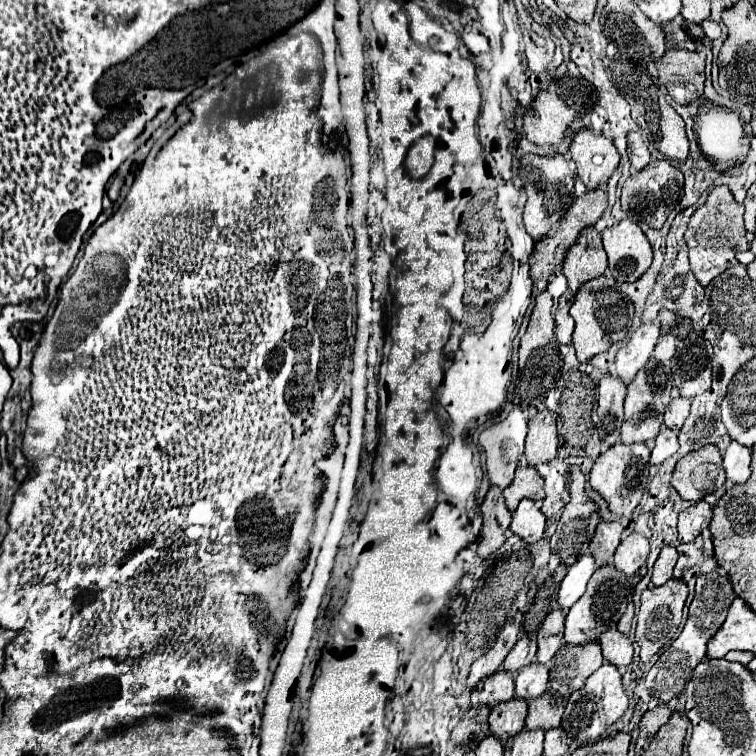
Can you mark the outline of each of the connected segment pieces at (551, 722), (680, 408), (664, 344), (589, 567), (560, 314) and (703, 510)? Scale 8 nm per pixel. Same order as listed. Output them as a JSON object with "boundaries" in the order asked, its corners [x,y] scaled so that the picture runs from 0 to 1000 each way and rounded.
{"boundaries":[[[[721,914],[721,919],[713,919],[713,925],[702,925],[694,962],[718,967],[739,962],[745,938],[747,938],[745,922],[734,919],[734,914]]],[[[909,525],[890,528],[880,544],[880,562],[885,567],[901,567],[906,554],[911,552],[911,538],[914,538],[914,528],[909,528]]],[[[888,440],[874,443],[869,456],[866,456],[866,467],[864,467],[866,475],[880,480],[880,478],[885,478],[890,472],[890,467],[893,467],[893,443],[888,443]]],[[[771,731],[763,739],[763,745],[753,750],[753,758],[742,769],[742,779],[739,779],[739,800],[747,811],[774,784],[774,774],[782,766],[782,761],[787,758],[787,753],[790,753],[790,745],[782,731]]],[[[753,401],[737,406],[734,411],[734,446],[739,454],[755,454],[758,422],[753,417]]],[[[935,663],[917,665],[911,673],[898,679],[898,694],[896,694],[898,716],[901,718],[917,716],[930,700],[938,697],[938,687],[940,687],[940,668]]]]}

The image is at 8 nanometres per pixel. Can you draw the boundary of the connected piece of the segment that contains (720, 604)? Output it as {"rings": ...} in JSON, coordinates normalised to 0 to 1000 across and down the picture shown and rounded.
{"rings":[[[948,755],[943,758],[925,758],[922,761],[922,774],[919,774],[919,790],[911,800],[911,819],[906,824],[903,837],[888,851],[888,856],[882,861],[877,861],[877,866],[869,872],[869,877],[858,885],[853,906],[861,911],[861,917],[874,927],[882,930],[885,925],[896,922],[909,898],[914,896],[917,885],[922,882],[925,874],[933,872],[935,864],[935,848],[946,840],[946,835],[954,829],[954,824],[962,816],[964,800],[972,792],[967,769],[962,761],[951,761]]]}

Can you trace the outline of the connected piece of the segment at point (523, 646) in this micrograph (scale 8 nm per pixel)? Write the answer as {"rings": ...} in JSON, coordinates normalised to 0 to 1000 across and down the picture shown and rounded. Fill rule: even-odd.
{"rings":[[[692,840],[692,843],[681,851],[681,856],[676,858],[676,864],[668,869],[665,885],[668,885],[668,888],[676,888],[676,890],[684,890],[689,882],[694,882],[694,880],[700,880],[700,877],[708,874],[708,864],[710,864],[710,858],[708,858],[705,843]]]}

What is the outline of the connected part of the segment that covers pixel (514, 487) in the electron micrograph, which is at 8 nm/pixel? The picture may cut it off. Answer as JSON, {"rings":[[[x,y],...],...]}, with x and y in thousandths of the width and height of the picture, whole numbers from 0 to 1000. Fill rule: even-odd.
{"rings":[[[694,615],[694,618],[684,618],[684,626],[681,626],[681,634],[679,639],[665,649],[668,655],[668,665],[673,671],[673,676],[681,676],[681,671],[687,668],[689,660],[700,657],[700,660],[718,660],[721,657],[721,649],[718,649],[718,634],[716,628],[710,626],[708,618],[702,615]]]}

